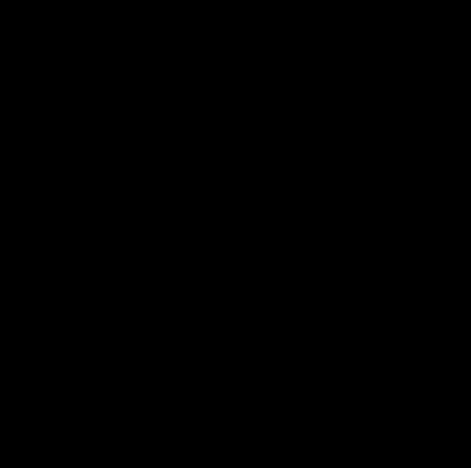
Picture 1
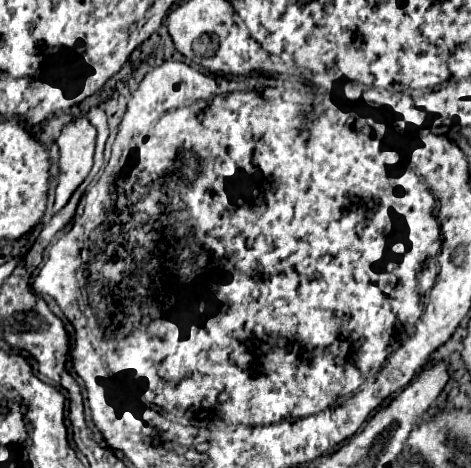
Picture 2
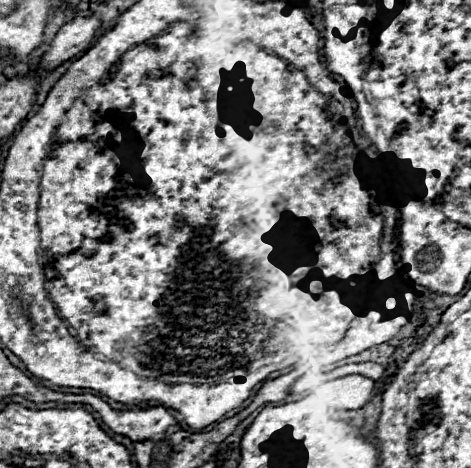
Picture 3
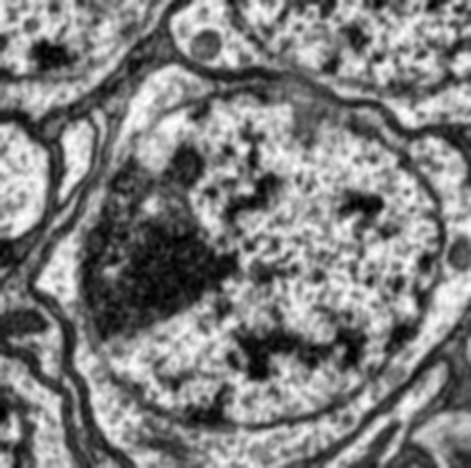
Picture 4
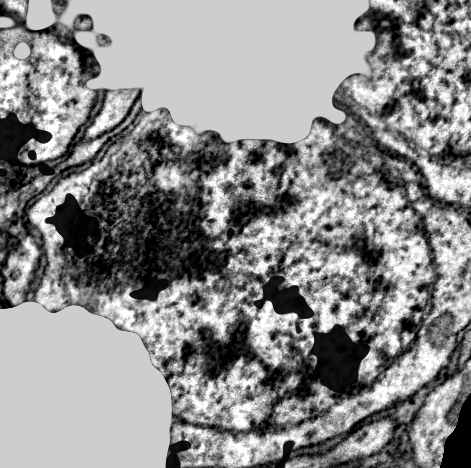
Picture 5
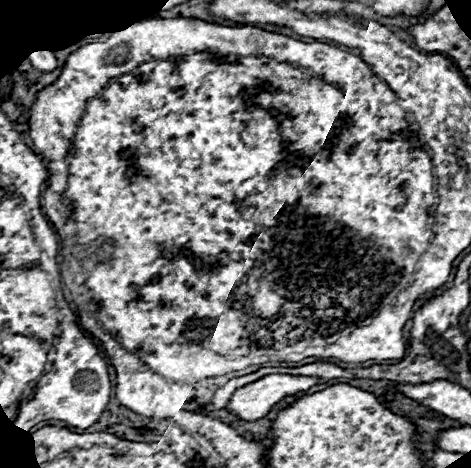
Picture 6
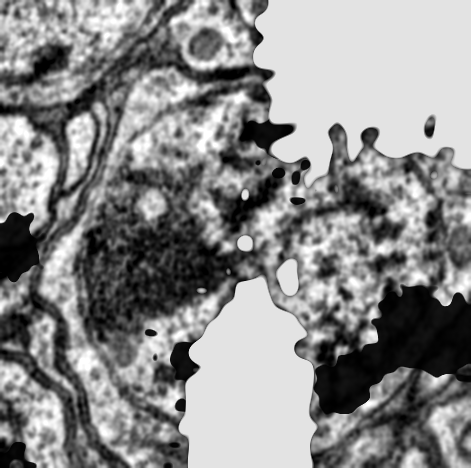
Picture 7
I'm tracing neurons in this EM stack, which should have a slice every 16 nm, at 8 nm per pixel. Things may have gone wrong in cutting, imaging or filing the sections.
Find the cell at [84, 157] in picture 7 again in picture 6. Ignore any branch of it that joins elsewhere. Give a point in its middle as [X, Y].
[249, 401]

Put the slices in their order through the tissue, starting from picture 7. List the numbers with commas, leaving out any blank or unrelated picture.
7, 3, 5, 6, 4, 2

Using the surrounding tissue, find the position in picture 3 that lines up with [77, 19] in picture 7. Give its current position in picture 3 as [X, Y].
[466, 383]

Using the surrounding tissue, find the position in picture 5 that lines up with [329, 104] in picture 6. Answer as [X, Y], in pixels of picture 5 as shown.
[238, 413]

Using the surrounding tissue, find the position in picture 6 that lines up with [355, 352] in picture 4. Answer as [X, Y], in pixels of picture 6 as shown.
[258, 87]

